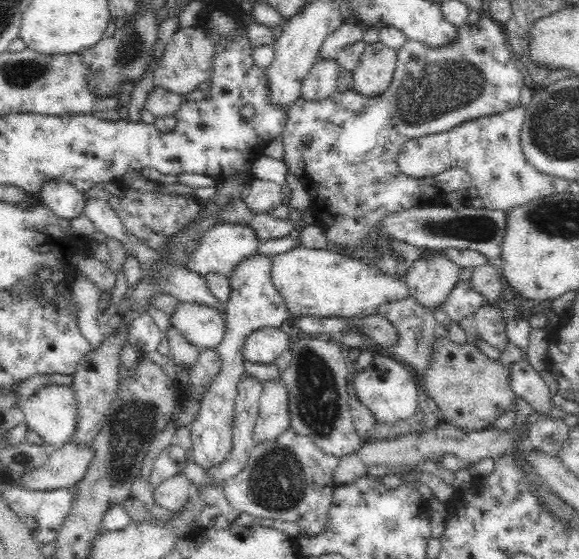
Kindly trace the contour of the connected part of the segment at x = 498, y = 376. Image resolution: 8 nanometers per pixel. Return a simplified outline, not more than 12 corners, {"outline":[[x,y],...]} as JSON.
{"outline":[[436,337],[425,391],[442,422],[491,428],[517,399],[510,367]]}

